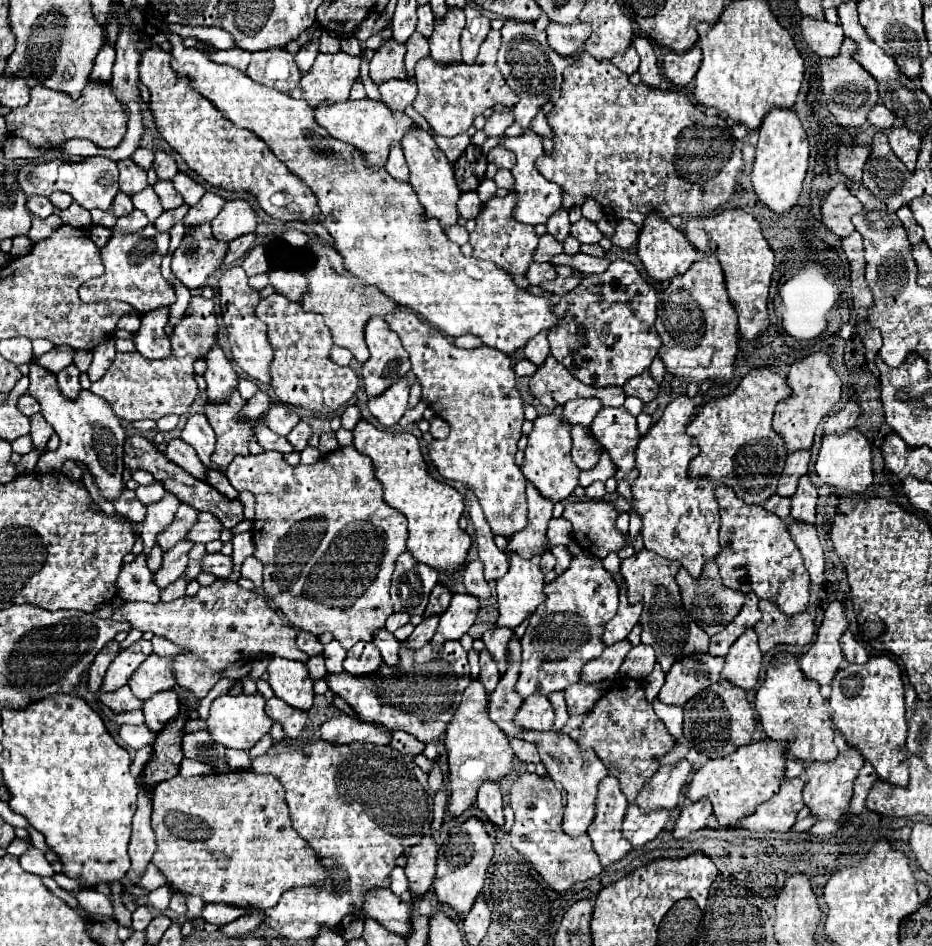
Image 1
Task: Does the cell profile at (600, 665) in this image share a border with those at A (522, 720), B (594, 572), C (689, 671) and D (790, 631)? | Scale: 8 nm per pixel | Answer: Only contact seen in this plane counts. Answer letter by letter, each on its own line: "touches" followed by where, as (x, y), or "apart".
A: apart
B: touches (590, 661)
C: apart
D: apart

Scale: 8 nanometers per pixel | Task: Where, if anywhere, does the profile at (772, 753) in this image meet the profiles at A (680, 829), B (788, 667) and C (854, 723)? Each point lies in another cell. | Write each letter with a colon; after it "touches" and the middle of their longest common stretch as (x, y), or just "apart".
A: touches (704, 799)
B: touches (779, 742)
C: apart

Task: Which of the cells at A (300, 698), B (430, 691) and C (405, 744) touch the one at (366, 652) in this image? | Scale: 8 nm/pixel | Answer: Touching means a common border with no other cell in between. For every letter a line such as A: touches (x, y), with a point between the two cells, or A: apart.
A: apart
B: touches (356, 675)
C: apart

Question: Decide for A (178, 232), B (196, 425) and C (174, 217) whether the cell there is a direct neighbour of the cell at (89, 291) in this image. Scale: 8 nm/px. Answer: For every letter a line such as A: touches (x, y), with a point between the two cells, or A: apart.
A: touches (169, 243)
B: apart
C: touches (157, 229)

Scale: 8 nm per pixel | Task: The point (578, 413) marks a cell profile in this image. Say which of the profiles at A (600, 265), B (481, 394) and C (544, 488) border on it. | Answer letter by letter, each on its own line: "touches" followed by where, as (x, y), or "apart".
A: apart
B: apart
C: touches (563, 420)

